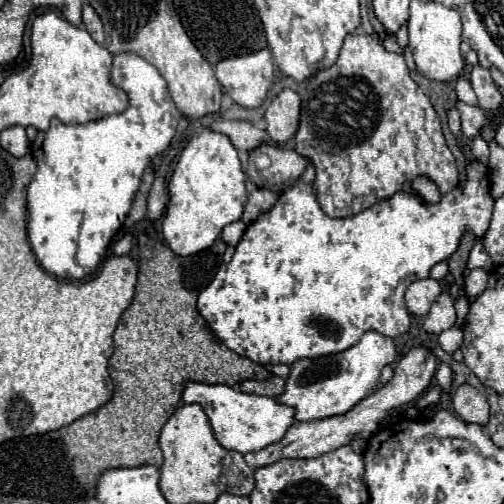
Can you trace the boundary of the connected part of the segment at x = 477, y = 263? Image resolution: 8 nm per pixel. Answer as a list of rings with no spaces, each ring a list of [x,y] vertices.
[[[480,240],[470,250],[470,258],[468,258],[468,270],[474,270],[474,268],[482,268],[484,272],[492,270],[492,260],[490,260],[490,256]]]

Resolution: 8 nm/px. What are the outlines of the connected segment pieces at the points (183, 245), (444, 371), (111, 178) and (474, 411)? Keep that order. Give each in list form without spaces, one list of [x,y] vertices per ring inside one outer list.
[[[210,130],[194,134],[182,150],[168,184],[168,206],[162,216],[166,244],[178,256],[190,256],[210,248],[228,224],[240,220],[246,196],[244,172],[230,140]]]
[[[440,364],[438,366],[438,372],[436,372],[436,382],[438,386],[444,390],[444,392],[450,392],[450,386],[452,386],[452,370],[448,364]]]
[[[128,52],[114,56],[110,76],[112,84],[126,90],[128,94],[128,108],[124,112],[74,126],[52,120],[50,128],[38,132],[32,143],[37,172],[28,186],[28,240],[38,264],[64,280],[90,278],[98,270],[108,244],[120,230],[132,206],[144,168],[156,154],[170,146],[176,134],[176,124],[180,120],[180,112],[176,118],[176,106],[168,94],[164,78],[144,58]]]
[[[462,384],[452,396],[452,406],[464,422],[474,422],[480,426],[488,424],[488,402],[474,386]]]

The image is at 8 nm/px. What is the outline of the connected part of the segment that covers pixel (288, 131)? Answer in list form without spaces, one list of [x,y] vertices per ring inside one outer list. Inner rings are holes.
[[[290,88],[282,90],[270,102],[264,114],[268,136],[278,144],[290,142],[298,128],[298,116],[300,116],[300,96]]]

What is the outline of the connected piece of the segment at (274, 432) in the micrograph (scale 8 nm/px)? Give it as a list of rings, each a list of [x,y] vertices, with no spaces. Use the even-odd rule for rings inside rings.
[[[188,382],[188,384],[184,384],[184,390],[182,390],[182,402],[184,404],[200,404],[204,414],[210,420],[216,440],[226,450],[234,450],[240,454],[266,448],[268,444],[280,440],[284,436],[284,432],[296,422],[294,410],[288,406],[276,404],[274,398],[258,396],[258,394],[244,394],[226,384]]]

